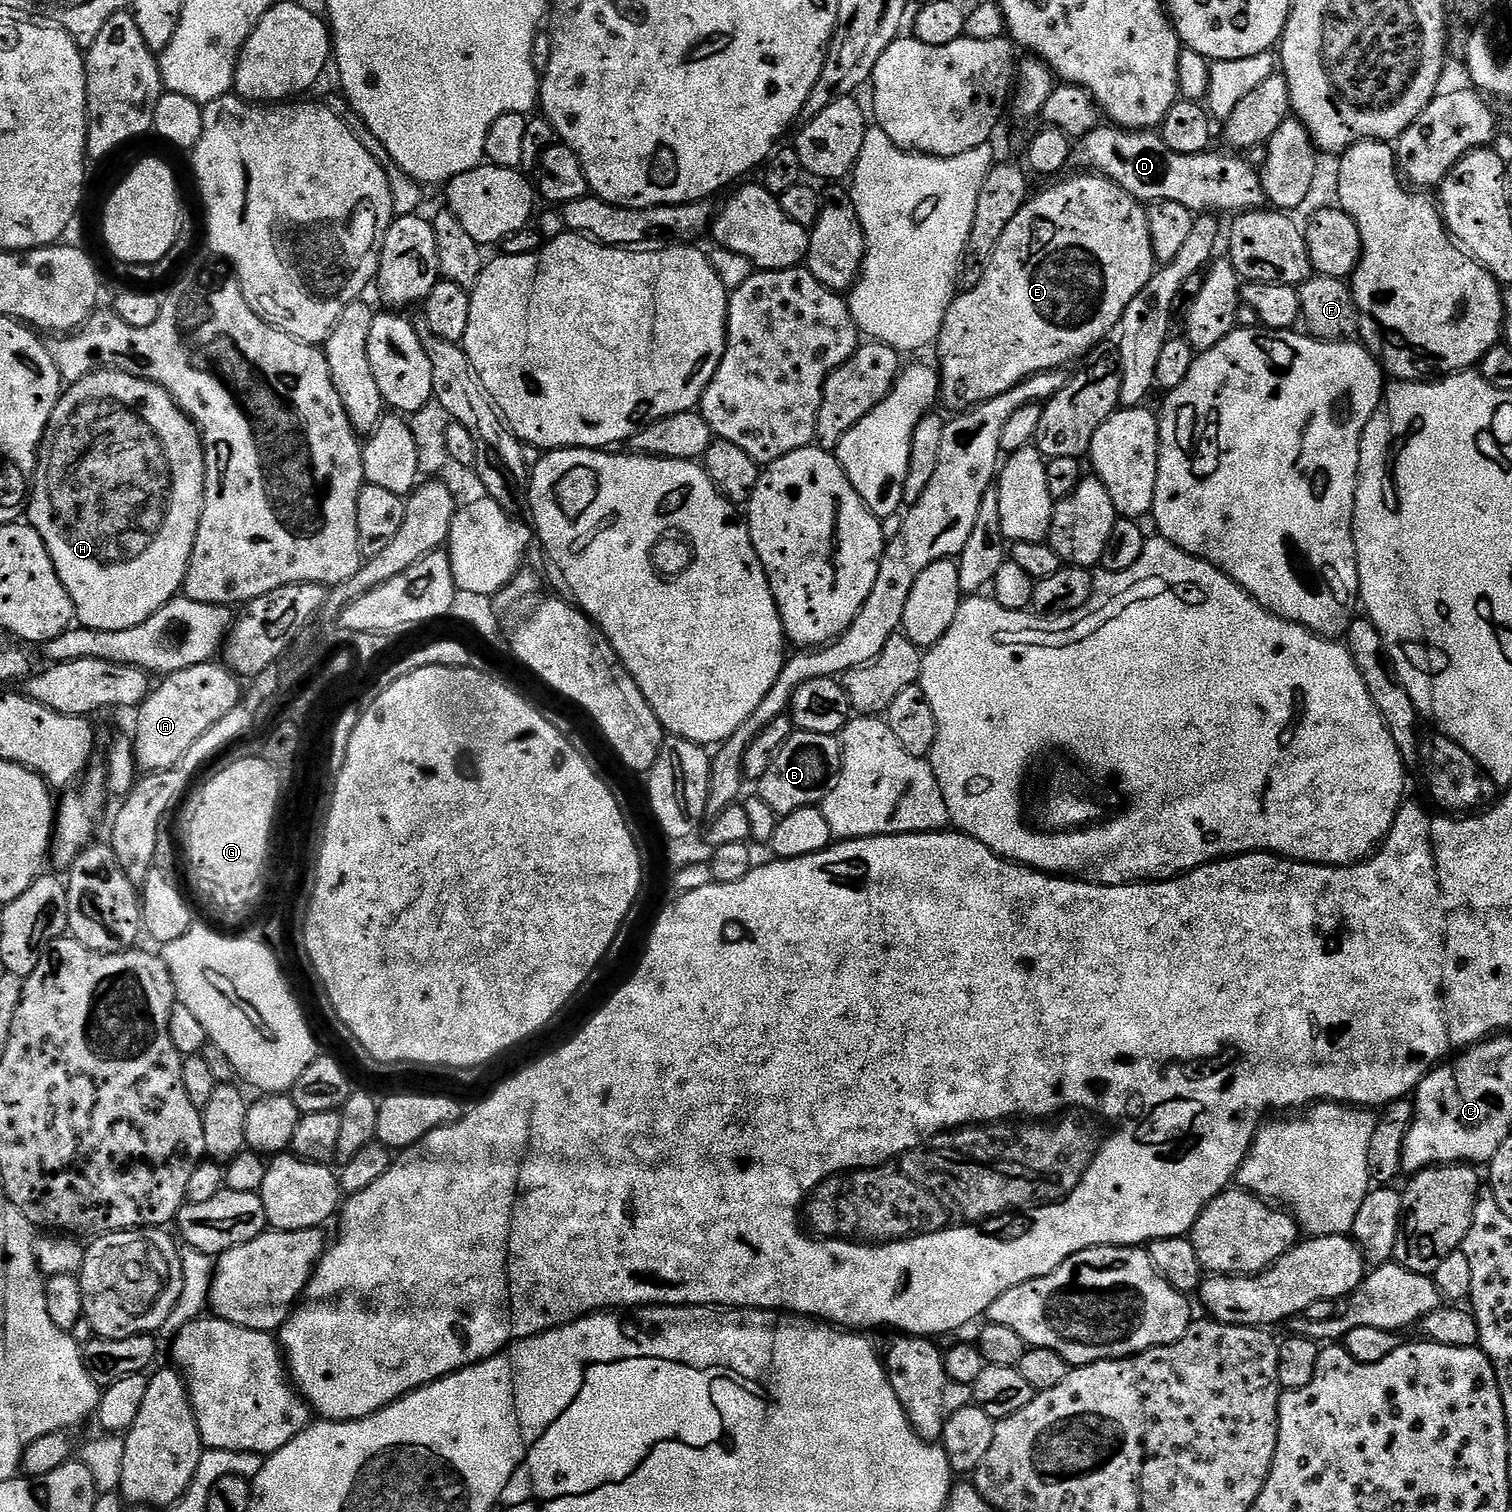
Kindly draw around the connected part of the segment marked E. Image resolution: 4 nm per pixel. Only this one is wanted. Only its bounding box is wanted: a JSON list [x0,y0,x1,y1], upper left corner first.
[938,174,1158,410]

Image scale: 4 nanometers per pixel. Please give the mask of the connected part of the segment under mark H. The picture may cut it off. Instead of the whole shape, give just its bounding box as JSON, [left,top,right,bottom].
[26,370,206,630]

